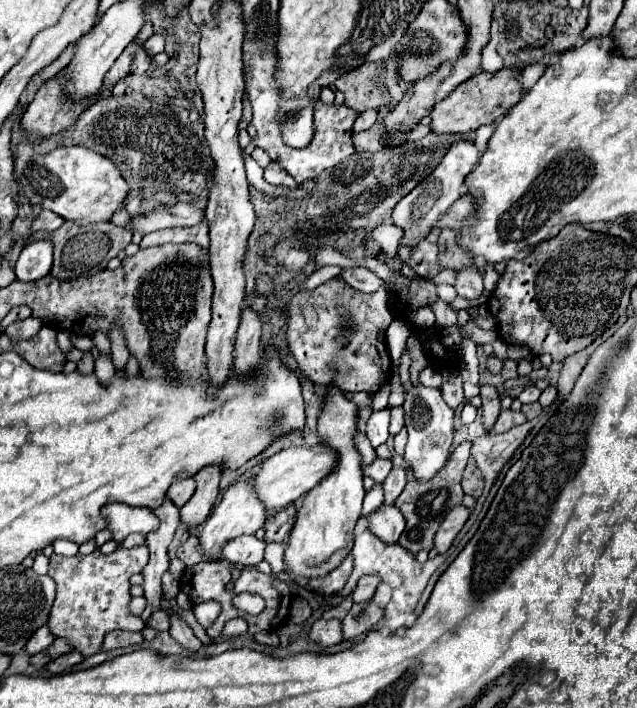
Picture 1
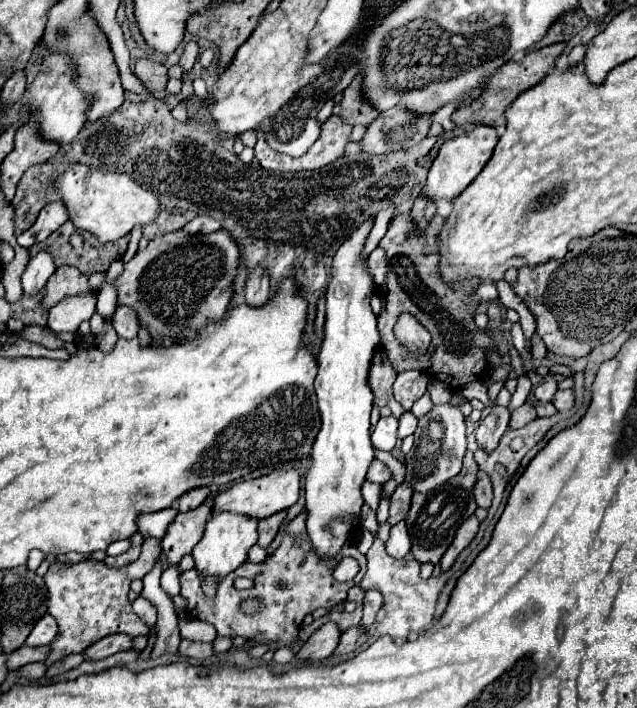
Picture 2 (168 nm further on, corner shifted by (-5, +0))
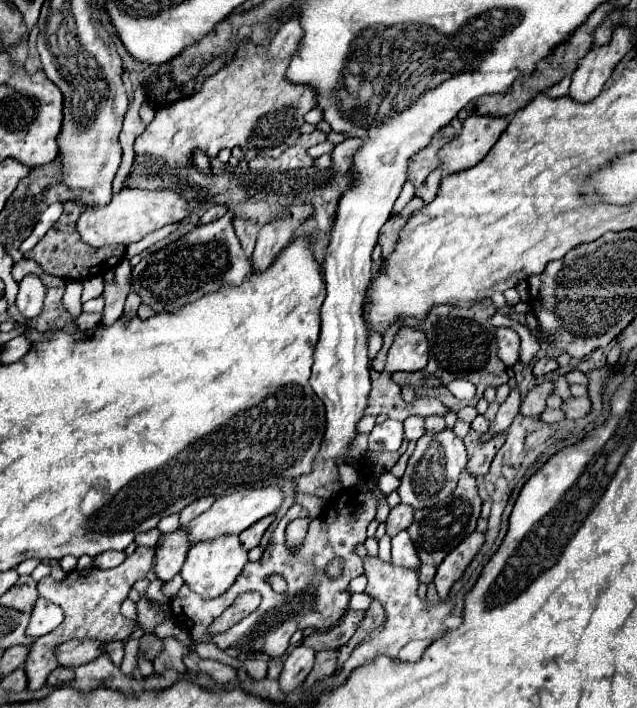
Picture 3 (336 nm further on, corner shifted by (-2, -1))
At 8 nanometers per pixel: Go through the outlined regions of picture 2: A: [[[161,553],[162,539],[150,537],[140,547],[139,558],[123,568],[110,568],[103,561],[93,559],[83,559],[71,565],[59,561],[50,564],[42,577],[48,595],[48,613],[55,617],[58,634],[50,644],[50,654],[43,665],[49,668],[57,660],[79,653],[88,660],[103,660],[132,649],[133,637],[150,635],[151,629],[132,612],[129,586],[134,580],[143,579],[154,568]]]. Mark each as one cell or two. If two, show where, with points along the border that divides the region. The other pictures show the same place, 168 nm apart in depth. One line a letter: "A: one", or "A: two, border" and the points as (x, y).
A: two, border (132, 637), (121, 632), (111, 633), (94, 641), (82, 653)

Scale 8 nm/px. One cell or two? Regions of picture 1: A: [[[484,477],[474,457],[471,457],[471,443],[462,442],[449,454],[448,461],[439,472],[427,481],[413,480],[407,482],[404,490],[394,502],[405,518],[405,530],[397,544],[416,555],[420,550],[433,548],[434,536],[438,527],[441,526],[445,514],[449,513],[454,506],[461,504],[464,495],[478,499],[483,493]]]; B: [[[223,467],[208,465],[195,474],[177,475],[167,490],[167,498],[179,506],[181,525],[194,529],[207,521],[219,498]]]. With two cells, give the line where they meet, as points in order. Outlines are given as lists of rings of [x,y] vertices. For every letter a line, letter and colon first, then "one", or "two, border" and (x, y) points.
A: two, border (470, 456), (460, 478), (460, 485), (465, 494)
B: two, border (193, 476), (195, 489), (179, 507)

